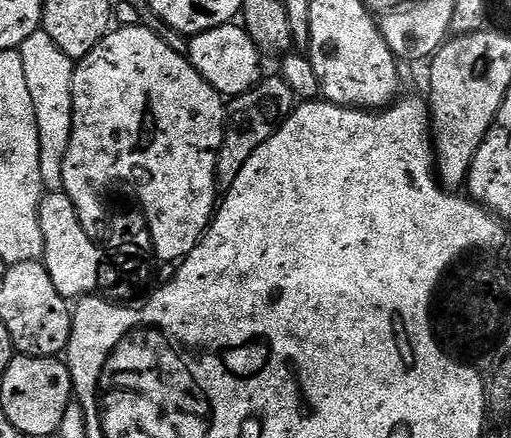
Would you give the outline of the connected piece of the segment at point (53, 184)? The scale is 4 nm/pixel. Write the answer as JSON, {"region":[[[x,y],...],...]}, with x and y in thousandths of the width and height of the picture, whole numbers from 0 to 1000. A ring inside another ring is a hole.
{"region":[[[80,66],[43,96],[35,119],[47,146],[55,212],[63,219],[65,249],[70,253],[82,429],[88,438],[117,436],[123,427],[125,358],[131,354],[133,322],[139,320],[139,267],[145,256],[139,185],[145,180],[149,148],[129,121],[117,119],[102,84]]]}

